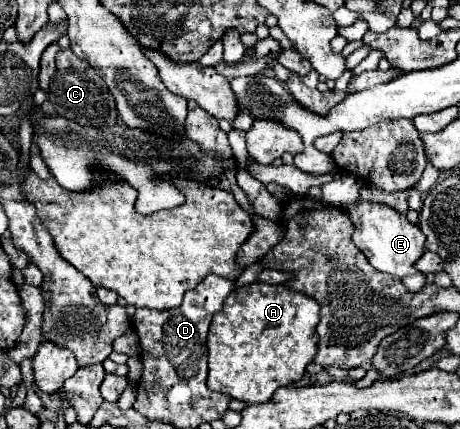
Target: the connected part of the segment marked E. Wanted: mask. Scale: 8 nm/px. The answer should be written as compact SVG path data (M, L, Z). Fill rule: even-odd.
M358 201L356 205L346 205L348 217L354 223L354 245L366 255L370 265L382 273L390 273L394 277L408 277L418 275L418 269L414 269L414 263L422 253L426 251L426 237L420 231L418 225L412 225L404 215L400 215L396 209L380 203L366 203Z

